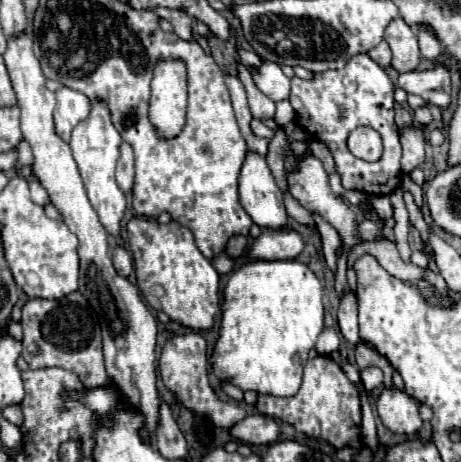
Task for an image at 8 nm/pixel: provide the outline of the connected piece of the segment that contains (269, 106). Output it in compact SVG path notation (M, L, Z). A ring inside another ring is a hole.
M239 64L239 80L243 82L245 90L247 90L247 98L249 98L249 108L251 108L251 114L253 118L271 118L275 114L275 102L271 98L267 98L251 80L251 72Z

